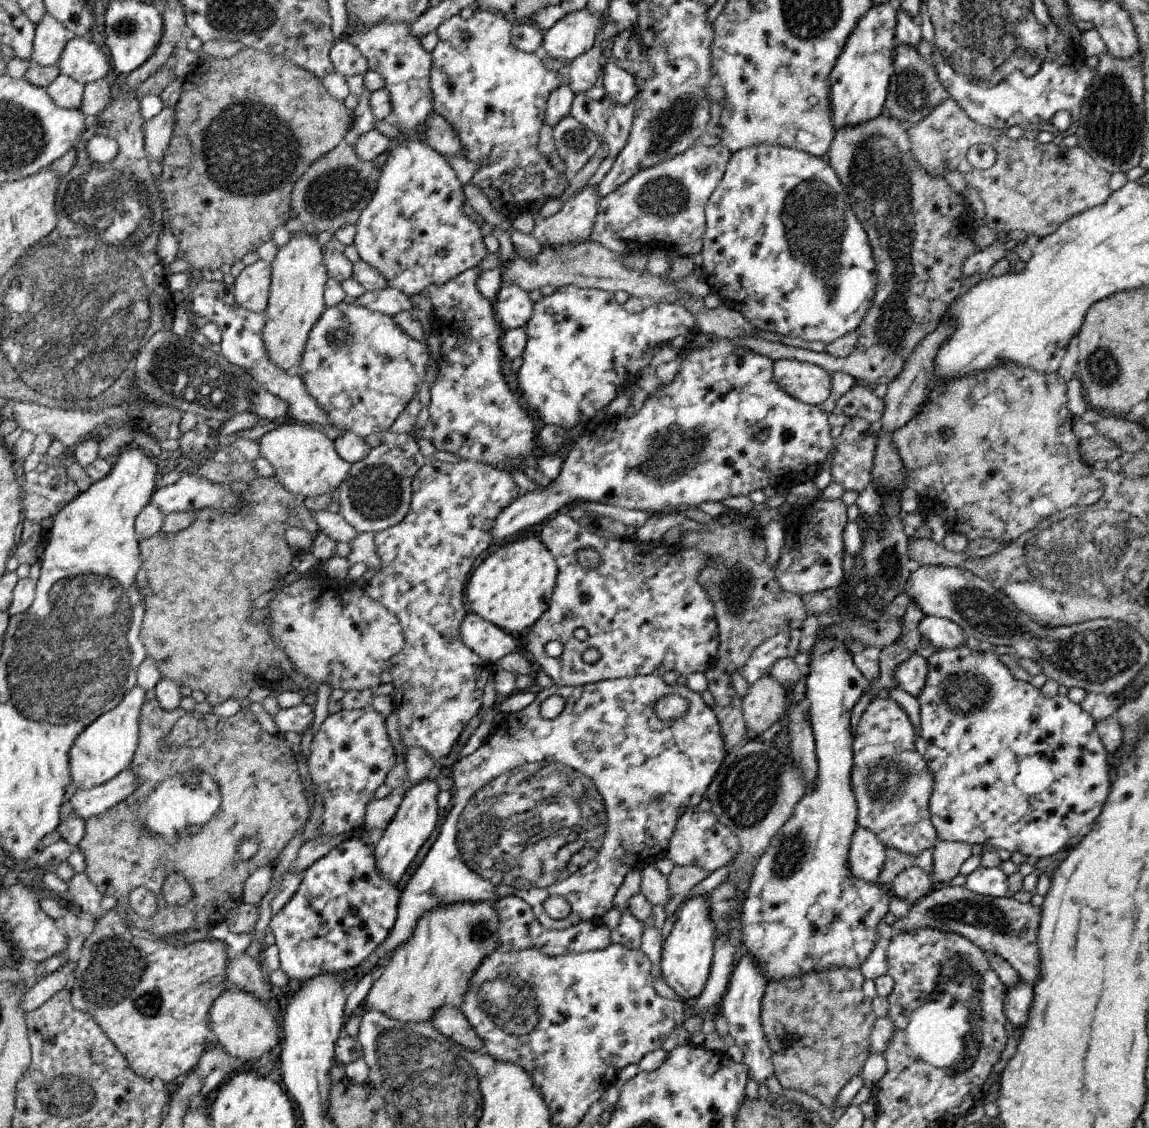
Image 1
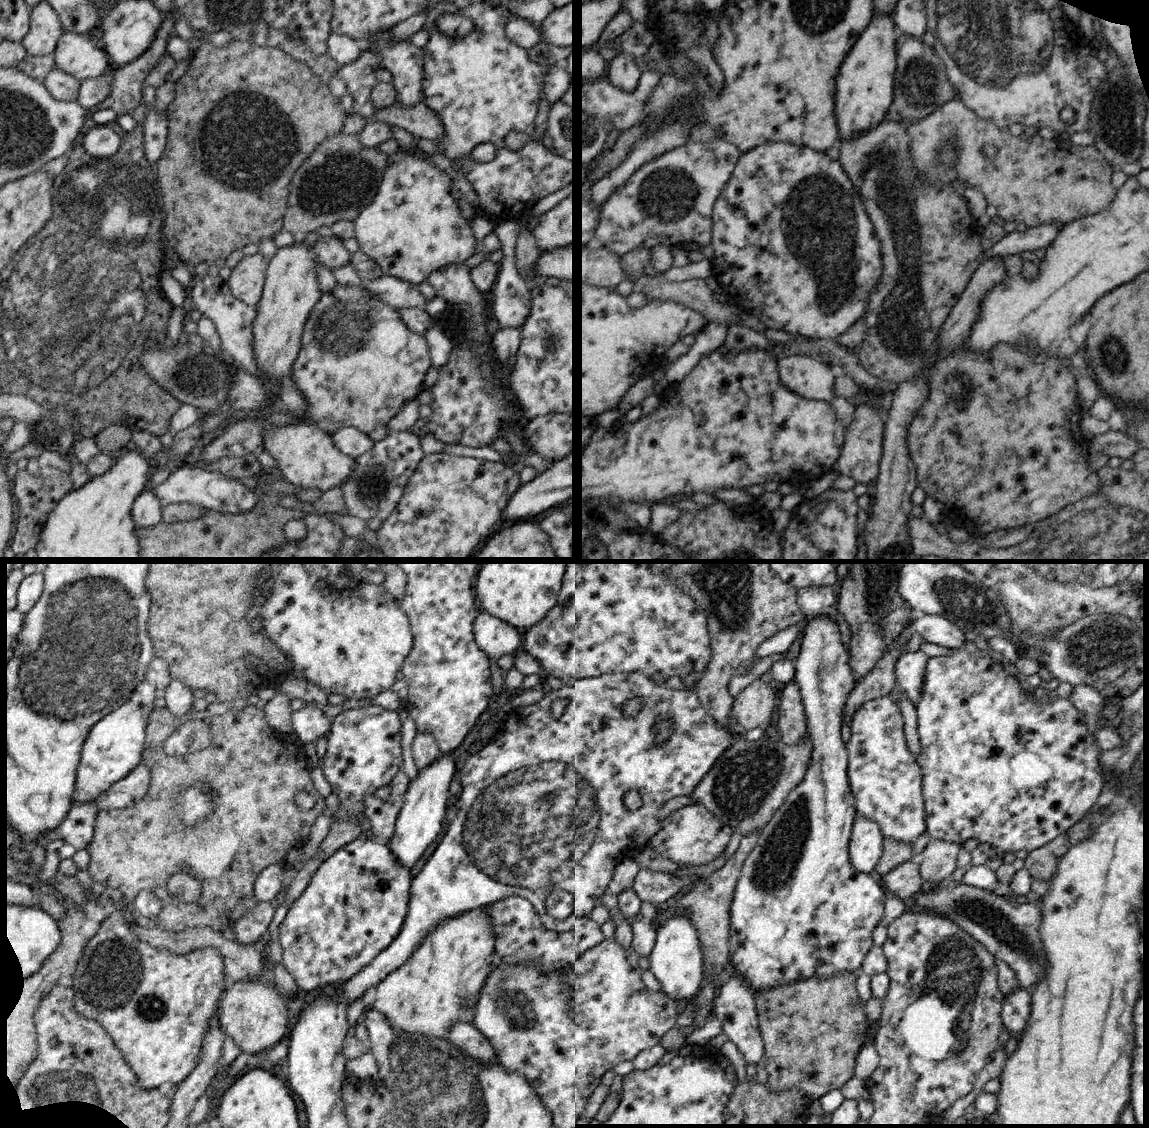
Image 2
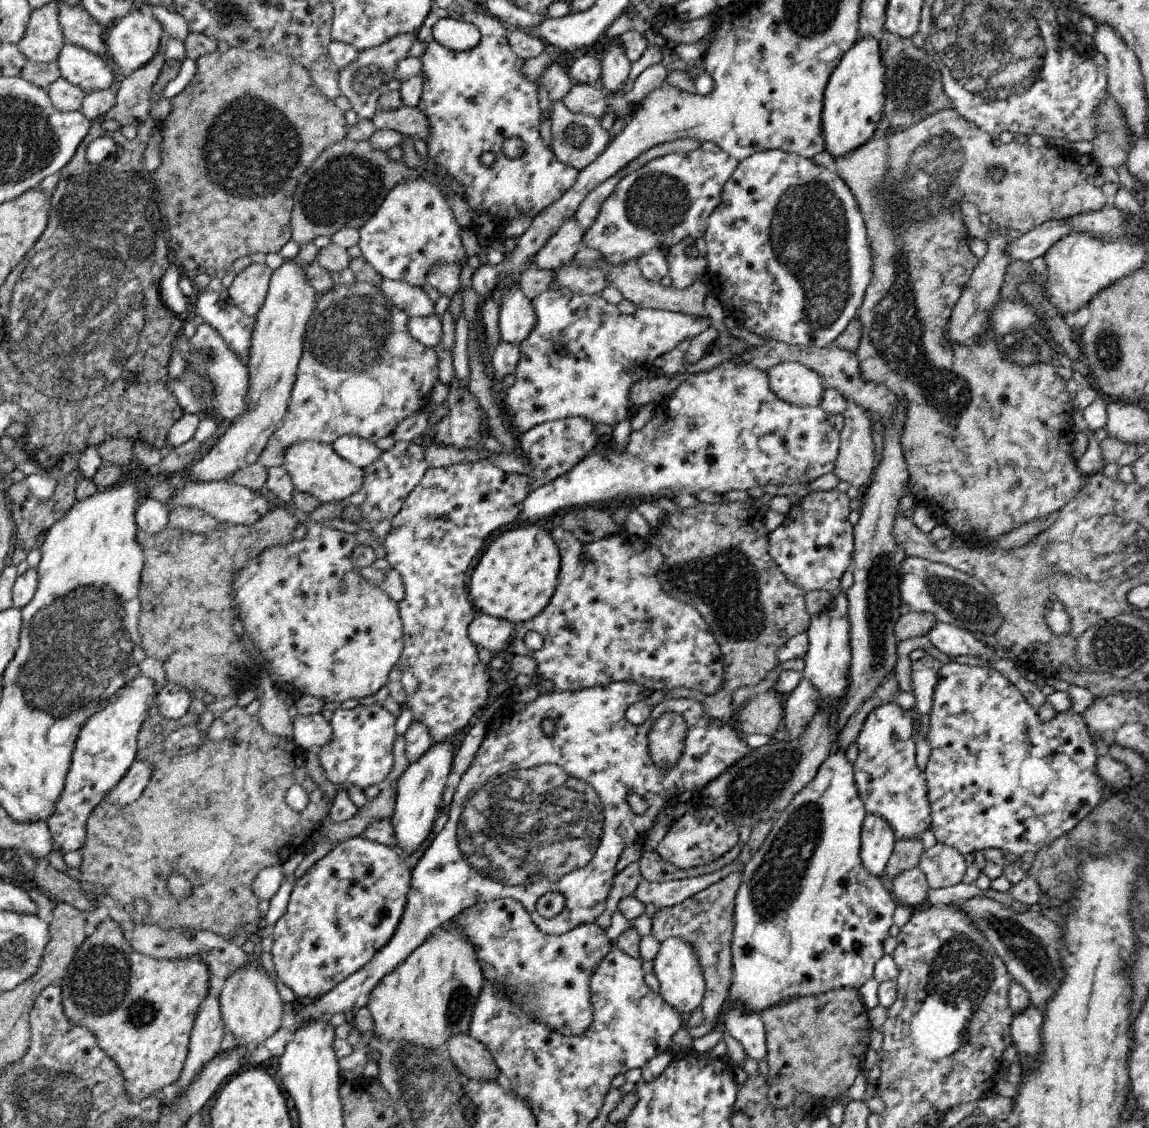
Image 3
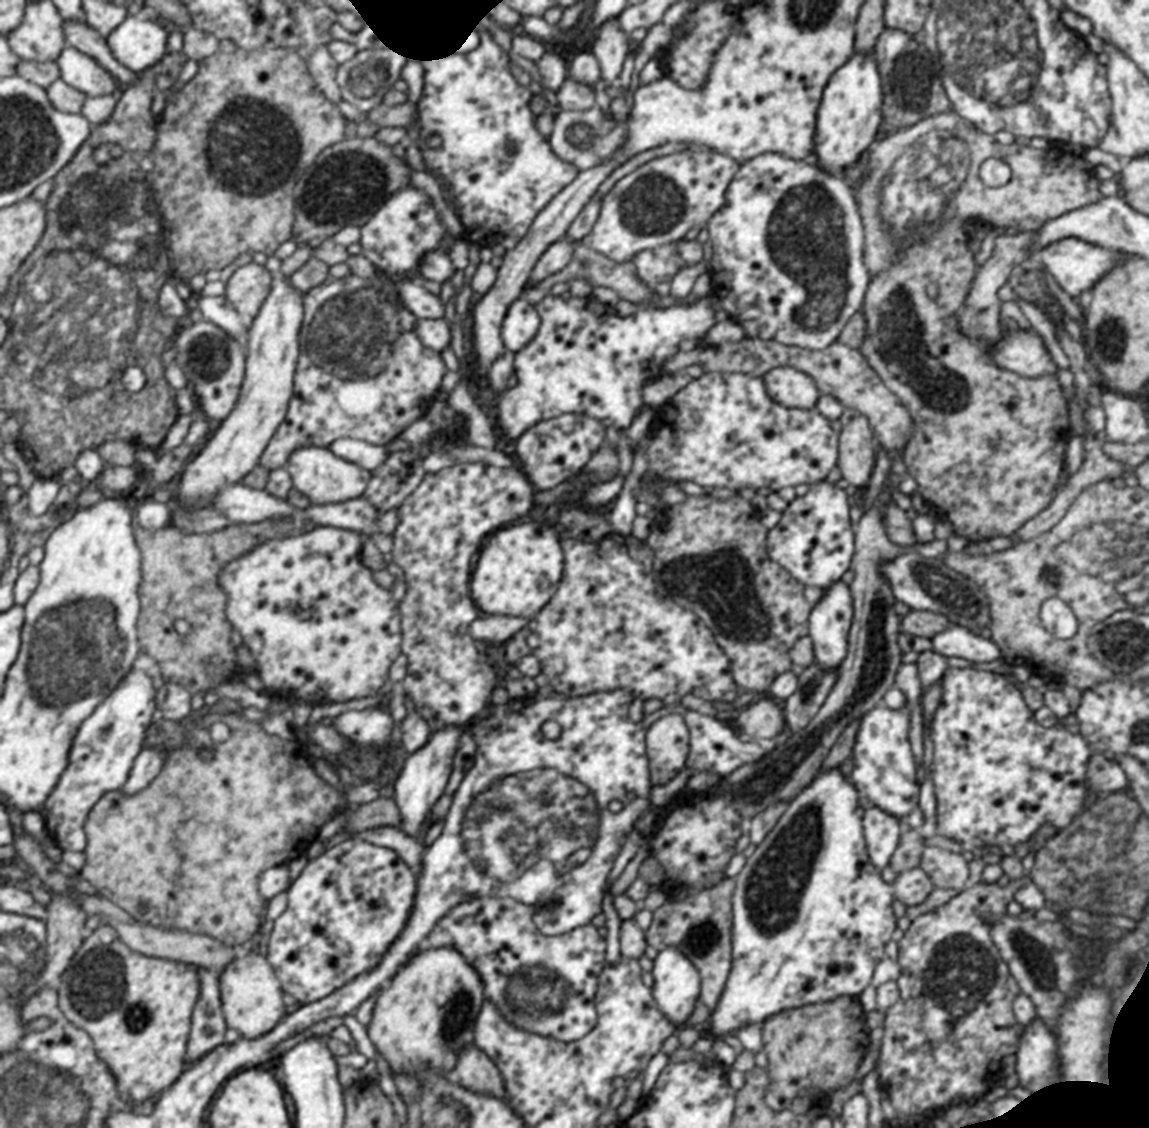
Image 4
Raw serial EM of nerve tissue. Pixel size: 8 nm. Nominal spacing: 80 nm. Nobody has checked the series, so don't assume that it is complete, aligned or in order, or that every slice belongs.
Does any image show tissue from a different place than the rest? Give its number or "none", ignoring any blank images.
none

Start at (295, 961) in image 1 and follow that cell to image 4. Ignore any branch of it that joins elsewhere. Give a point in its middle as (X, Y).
(348, 907)

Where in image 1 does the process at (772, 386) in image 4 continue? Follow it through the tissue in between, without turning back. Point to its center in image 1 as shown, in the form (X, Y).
(811, 385)

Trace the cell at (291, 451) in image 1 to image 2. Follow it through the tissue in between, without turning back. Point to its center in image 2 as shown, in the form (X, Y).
(307, 457)

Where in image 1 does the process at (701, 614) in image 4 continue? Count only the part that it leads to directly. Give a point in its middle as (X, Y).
(751, 608)

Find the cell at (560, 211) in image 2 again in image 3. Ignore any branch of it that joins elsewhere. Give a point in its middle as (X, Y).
(560, 250)

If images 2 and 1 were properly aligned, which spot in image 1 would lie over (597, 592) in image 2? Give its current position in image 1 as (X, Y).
(604, 597)

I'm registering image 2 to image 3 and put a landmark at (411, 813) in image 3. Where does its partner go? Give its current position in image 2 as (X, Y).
(418, 813)

